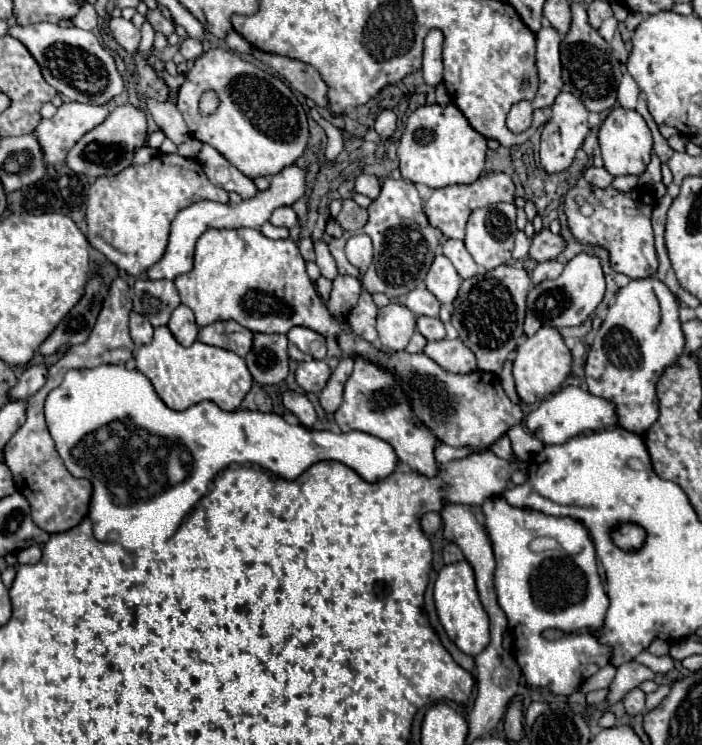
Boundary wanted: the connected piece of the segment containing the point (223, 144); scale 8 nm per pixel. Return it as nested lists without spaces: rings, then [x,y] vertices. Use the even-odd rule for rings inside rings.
[[[222,48],[208,50],[194,60],[192,70],[186,72],[186,82],[178,90],[178,110],[184,116],[192,138],[214,146],[232,166],[236,166],[248,178],[278,174],[286,166],[294,164],[302,156],[302,152],[308,144],[306,112],[300,106],[300,102],[296,100],[296,96],[290,92],[290,88],[280,78],[258,70],[252,62],[236,56],[234,52],[222,50]],[[206,90],[214,90],[220,100],[218,110],[210,116],[202,116],[198,110],[200,96]]]

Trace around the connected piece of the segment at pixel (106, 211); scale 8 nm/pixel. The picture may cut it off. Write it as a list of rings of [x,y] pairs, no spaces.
[[[158,154],[148,164],[128,166],[114,178],[96,178],[88,190],[88,242],[126,274],[142,276],[162,258],[174,216],[206,198],[226,204],[228,192],[214,186],[196,160]]]

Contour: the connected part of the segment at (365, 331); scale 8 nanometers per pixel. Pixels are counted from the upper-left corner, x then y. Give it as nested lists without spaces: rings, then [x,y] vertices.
[[[362,290],[358,304],[354,306],[354,310],[348,314],[348,322],[354,328],[354,332],[358,336],[362,336],[364,340],[376,344],[378,334],[376,334],[376,312],[378,306],[372,300],[372,294],[368,294],[366,290]]]

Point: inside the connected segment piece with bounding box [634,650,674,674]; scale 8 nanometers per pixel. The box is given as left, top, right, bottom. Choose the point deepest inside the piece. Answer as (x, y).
(662, 664)

